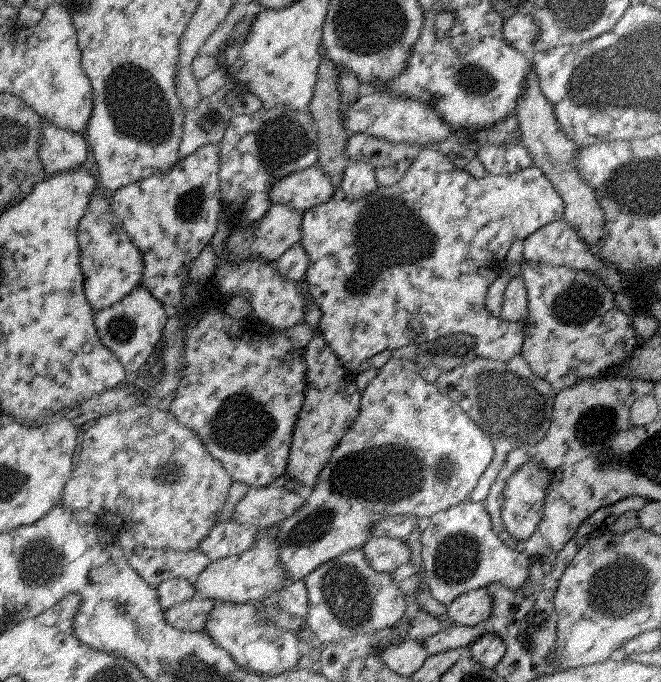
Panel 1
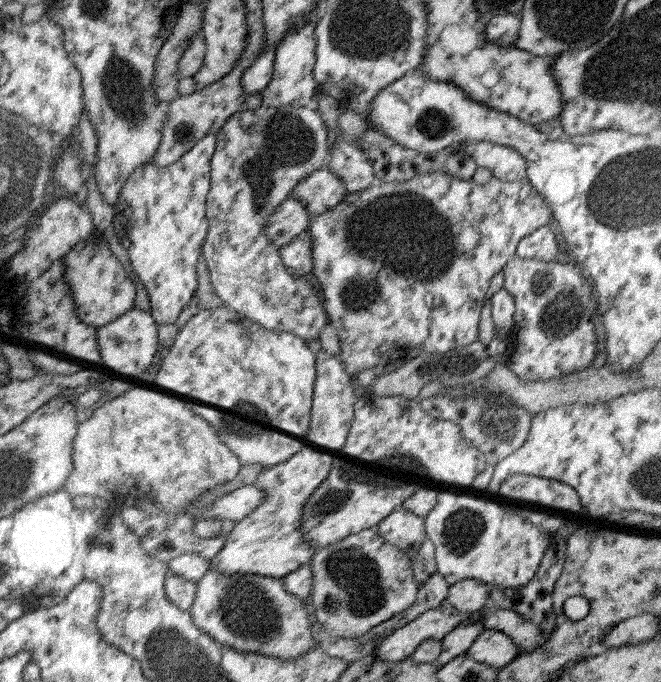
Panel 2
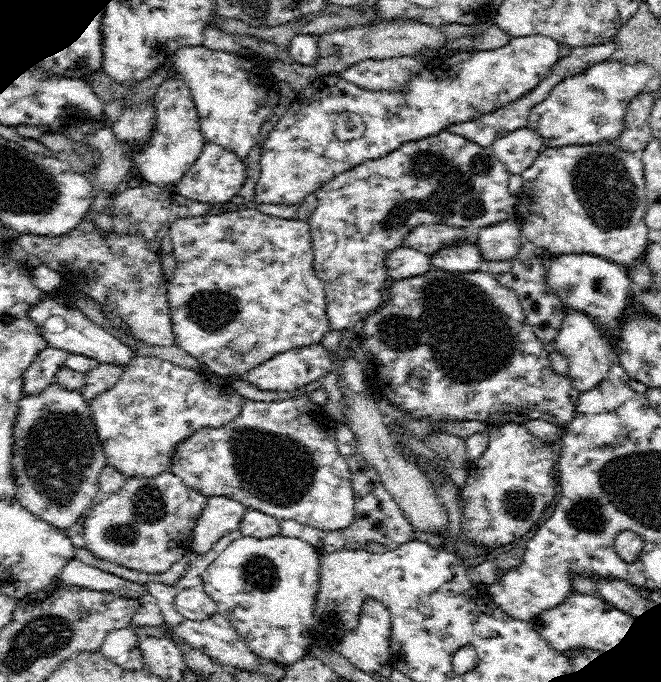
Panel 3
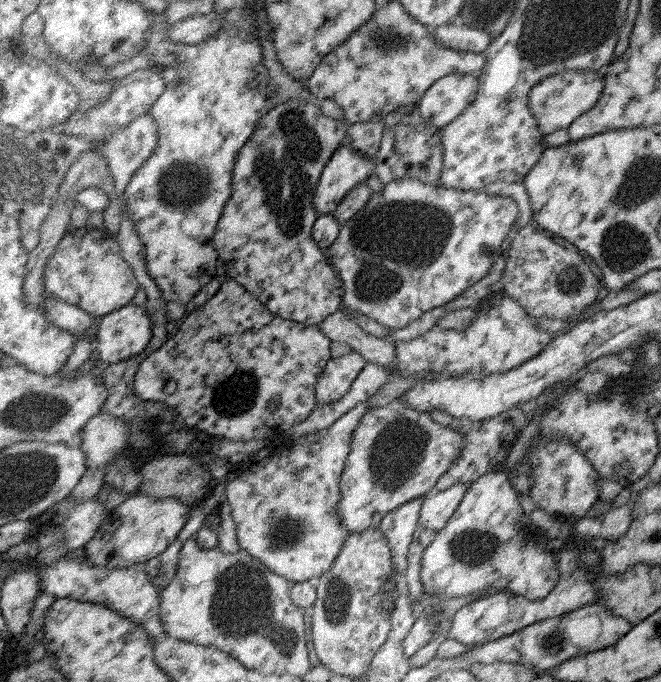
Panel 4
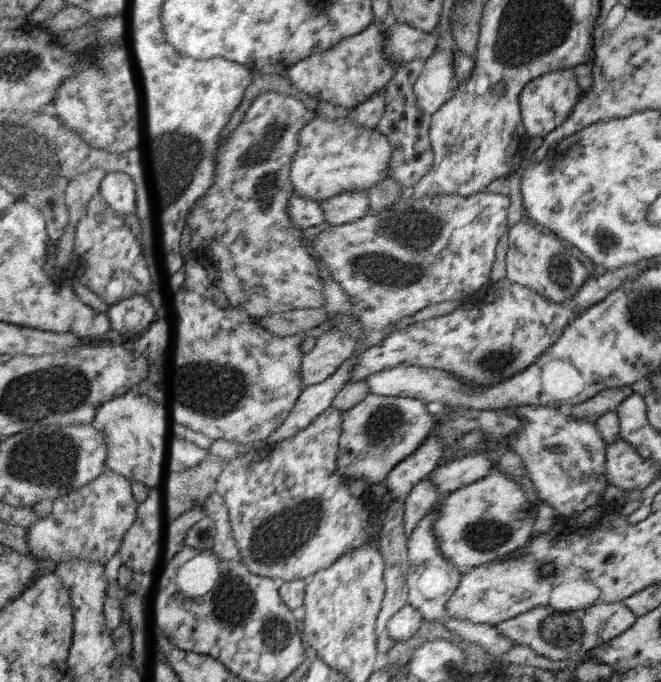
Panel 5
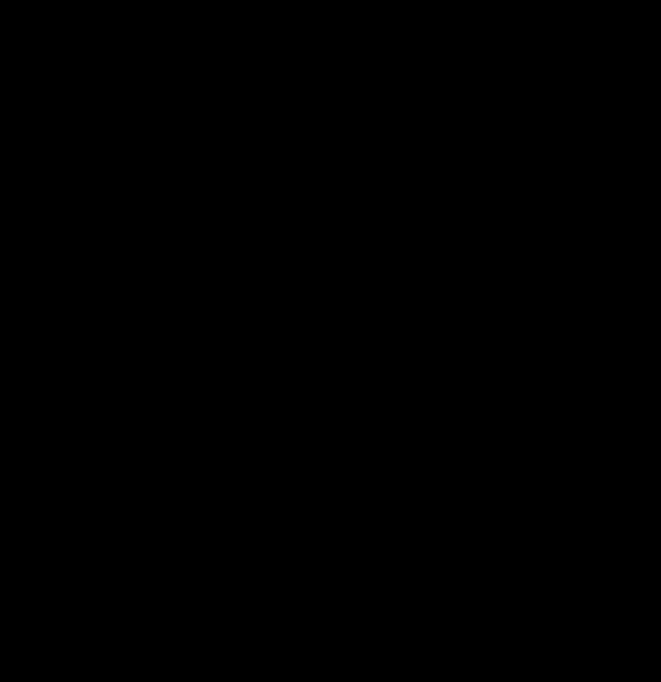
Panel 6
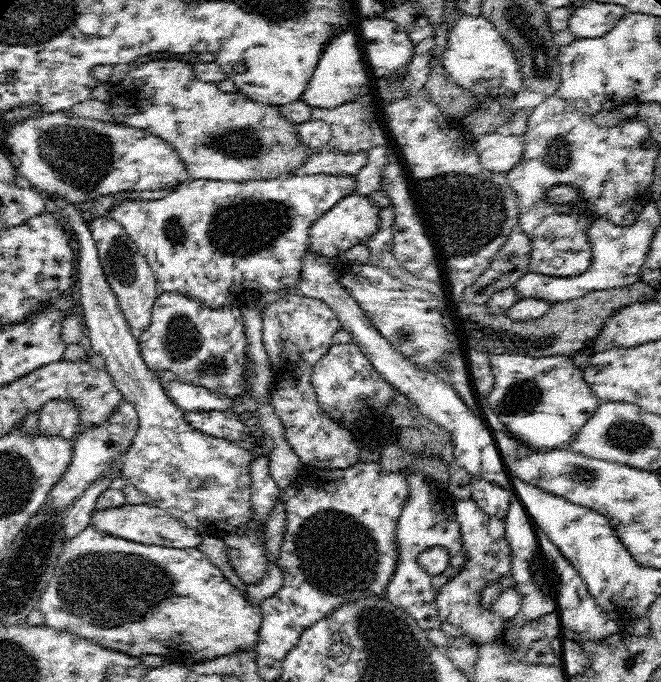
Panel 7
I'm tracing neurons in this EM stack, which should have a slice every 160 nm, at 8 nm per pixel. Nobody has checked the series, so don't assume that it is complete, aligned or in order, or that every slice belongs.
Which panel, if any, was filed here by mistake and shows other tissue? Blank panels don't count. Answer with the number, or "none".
none

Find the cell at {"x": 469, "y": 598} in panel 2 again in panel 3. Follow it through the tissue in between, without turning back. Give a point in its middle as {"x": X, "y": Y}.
{"x": 196, "y": 605}

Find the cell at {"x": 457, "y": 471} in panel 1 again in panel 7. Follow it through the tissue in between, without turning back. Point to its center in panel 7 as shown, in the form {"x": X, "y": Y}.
{"x": 352, "y": 218}

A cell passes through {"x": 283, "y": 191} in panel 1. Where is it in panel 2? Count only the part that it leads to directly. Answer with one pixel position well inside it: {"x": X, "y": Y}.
{"x": 324, "y": 191}

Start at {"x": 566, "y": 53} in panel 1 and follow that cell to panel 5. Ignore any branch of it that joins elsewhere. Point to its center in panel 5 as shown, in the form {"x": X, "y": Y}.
{"x": 647, "y": 40}

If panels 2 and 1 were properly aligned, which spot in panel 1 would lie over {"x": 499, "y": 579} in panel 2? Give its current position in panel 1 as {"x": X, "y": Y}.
{"x": 492, "y": 595}

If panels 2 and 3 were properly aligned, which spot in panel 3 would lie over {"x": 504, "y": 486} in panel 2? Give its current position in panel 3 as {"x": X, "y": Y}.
{"x": 348, "y": 563}

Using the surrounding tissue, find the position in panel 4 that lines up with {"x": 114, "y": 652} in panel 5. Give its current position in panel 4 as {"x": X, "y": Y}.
{"x": 56, "y": 659}

